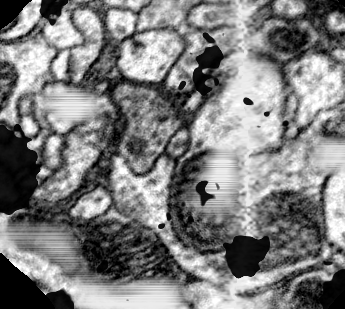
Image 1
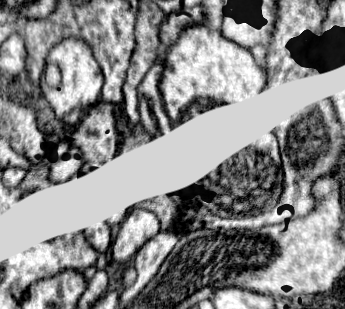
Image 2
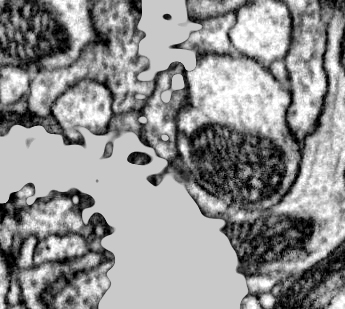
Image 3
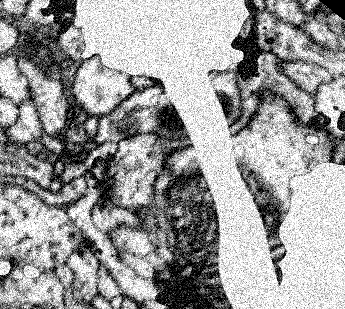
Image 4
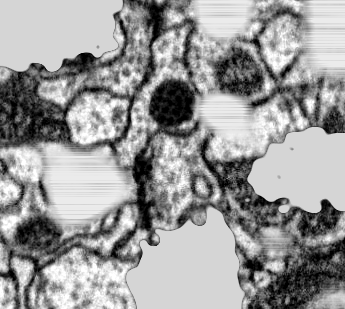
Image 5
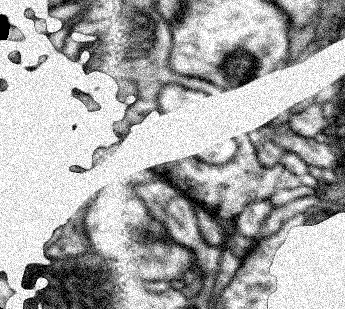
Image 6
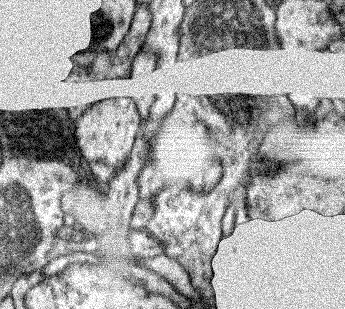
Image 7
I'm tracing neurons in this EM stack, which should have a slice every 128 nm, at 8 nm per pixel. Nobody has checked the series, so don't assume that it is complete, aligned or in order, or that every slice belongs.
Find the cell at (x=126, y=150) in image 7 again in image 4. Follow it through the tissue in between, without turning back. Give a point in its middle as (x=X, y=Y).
(x=101, y=85)

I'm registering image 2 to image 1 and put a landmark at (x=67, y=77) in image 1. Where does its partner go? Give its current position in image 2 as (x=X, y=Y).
(x=22, y=155)

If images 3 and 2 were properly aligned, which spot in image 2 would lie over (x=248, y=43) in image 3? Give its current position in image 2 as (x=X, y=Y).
(x=242, y=31)

